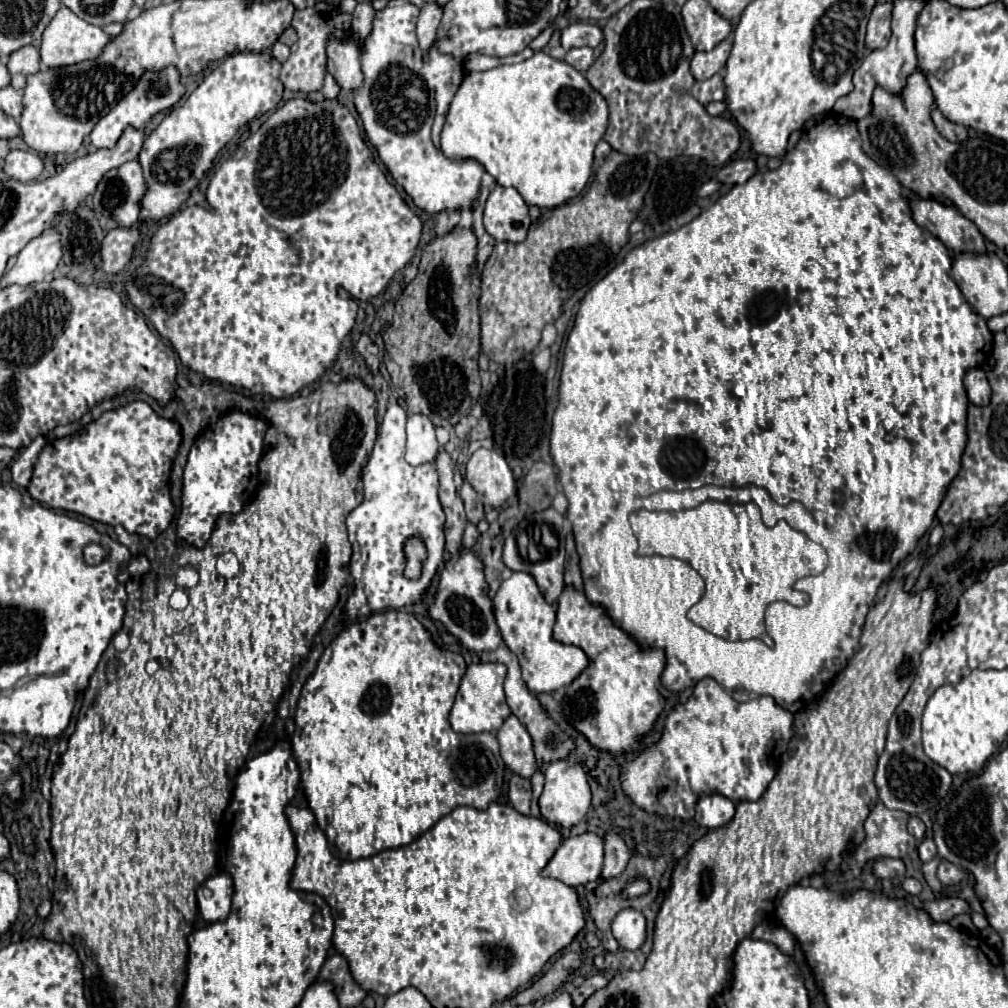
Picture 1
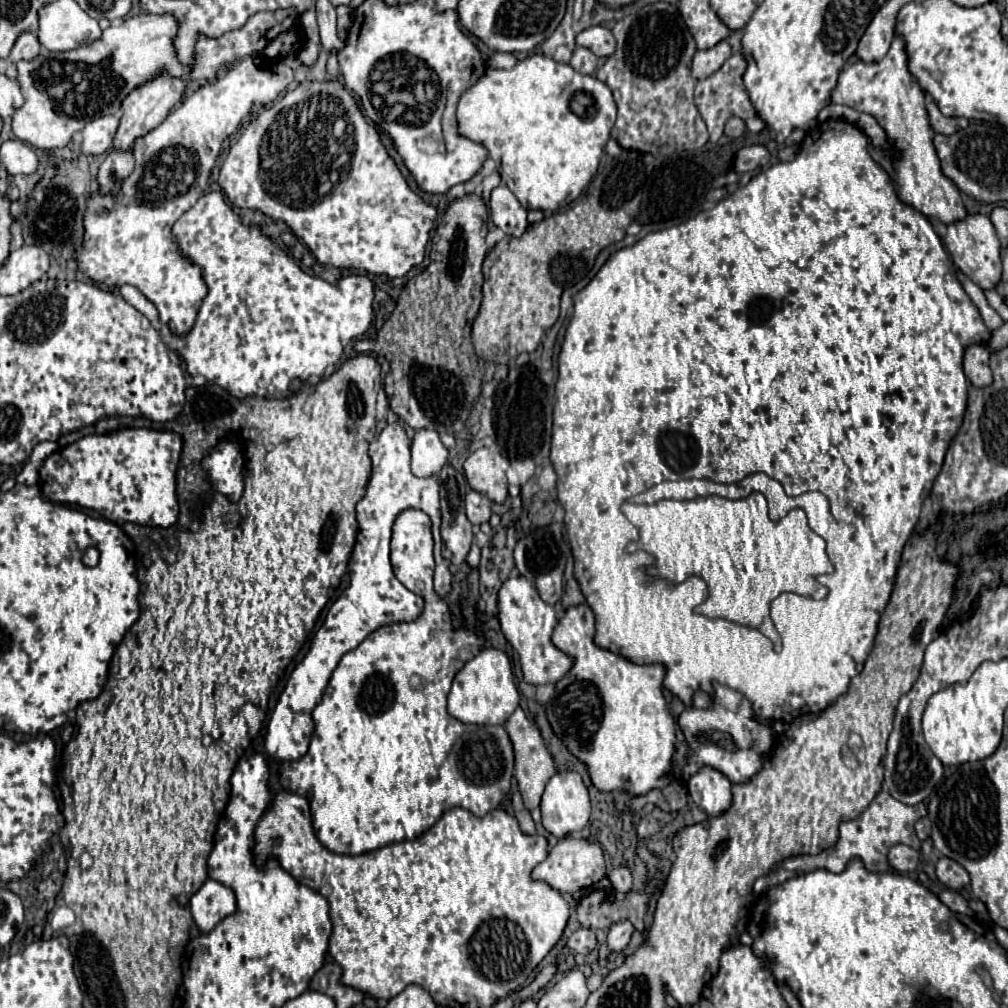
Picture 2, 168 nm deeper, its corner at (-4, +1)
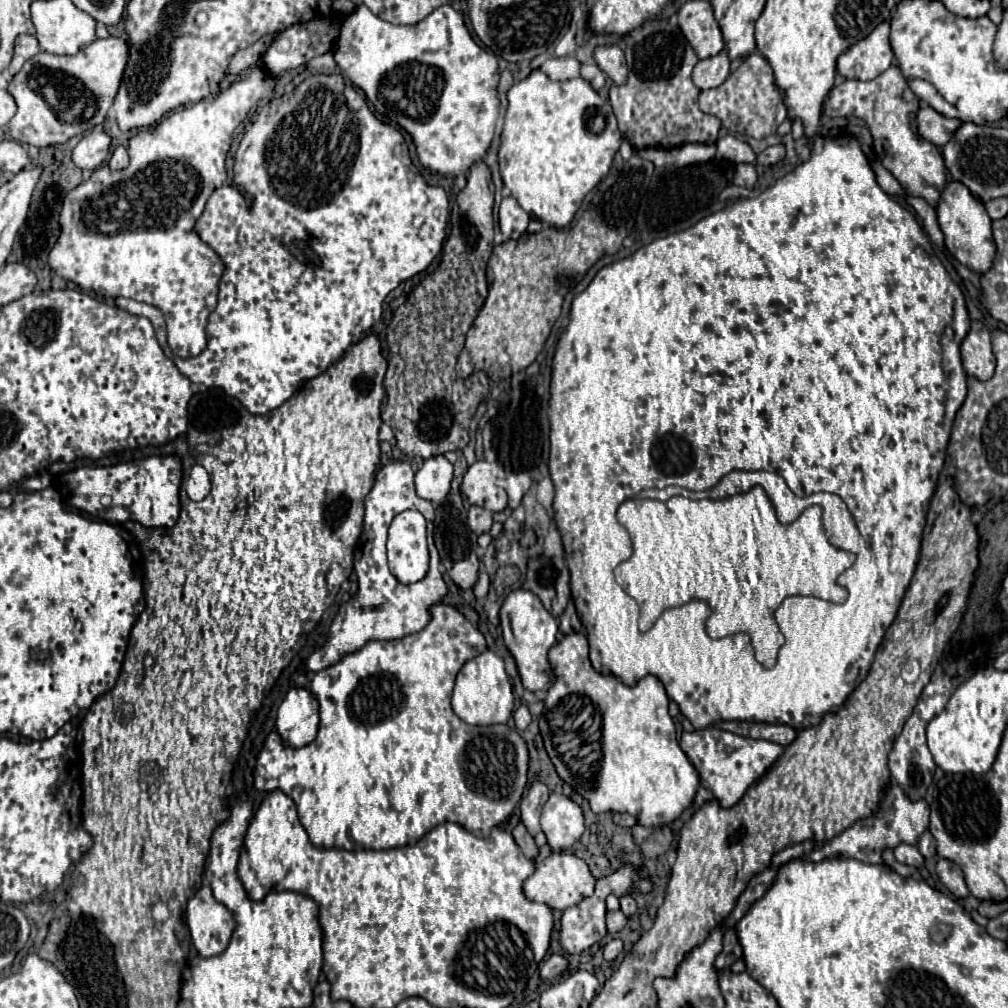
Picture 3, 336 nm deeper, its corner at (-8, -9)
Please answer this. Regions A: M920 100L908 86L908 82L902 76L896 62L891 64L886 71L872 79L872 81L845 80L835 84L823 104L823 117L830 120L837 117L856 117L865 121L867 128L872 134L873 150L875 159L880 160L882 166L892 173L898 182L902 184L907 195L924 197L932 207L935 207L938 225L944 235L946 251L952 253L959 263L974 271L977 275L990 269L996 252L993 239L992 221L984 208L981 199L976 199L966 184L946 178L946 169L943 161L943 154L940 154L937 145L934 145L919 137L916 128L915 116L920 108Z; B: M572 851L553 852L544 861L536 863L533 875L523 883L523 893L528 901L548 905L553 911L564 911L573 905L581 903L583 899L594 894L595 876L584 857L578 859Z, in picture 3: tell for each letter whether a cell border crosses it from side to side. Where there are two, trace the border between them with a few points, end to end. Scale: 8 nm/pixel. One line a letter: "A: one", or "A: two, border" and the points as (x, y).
A: two, border (947, 180), (939, 192), (935, 208)
B: one

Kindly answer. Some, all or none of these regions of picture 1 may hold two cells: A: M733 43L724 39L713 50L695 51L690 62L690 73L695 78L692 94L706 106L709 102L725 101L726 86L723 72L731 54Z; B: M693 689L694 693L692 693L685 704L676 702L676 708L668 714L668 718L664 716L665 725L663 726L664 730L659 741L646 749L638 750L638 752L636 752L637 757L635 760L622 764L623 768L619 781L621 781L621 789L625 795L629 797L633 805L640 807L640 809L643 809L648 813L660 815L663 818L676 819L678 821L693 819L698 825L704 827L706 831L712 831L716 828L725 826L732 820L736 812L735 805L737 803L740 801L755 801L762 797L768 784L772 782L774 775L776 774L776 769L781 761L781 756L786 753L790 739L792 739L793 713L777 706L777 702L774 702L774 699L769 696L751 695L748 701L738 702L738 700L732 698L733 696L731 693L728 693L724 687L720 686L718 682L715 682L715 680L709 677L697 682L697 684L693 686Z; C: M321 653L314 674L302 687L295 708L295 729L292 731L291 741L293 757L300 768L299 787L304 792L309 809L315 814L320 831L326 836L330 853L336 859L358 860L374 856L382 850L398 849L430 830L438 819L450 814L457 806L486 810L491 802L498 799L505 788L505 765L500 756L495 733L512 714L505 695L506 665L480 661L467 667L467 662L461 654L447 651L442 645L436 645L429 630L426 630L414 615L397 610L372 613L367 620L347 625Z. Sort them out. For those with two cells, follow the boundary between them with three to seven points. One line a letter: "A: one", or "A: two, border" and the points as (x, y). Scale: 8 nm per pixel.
A: two, border (722, 72), (717, 72), (710, 77), (695, 81)
B: two, border (735, 804), (722, 793), (713, 791), (703, 793), (693, 806), (693, 818)
C: two, border (467, 667), (459, 682), (447, 720), (456, 731), (462, 733), (494, 733)

